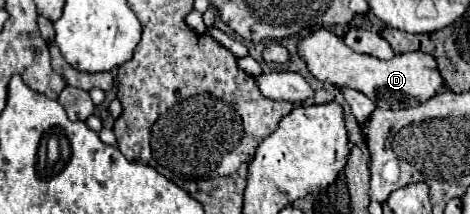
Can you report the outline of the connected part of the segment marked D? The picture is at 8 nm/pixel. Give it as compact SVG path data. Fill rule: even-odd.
M317 30L299 42L299 54L317 80L363 92L379 108L411 108L427 102L431 96L445 88L445 80L437 68L435 58L425 52L407 52L397 54L391 60L379 60L351 50L339 36L327 30Z

